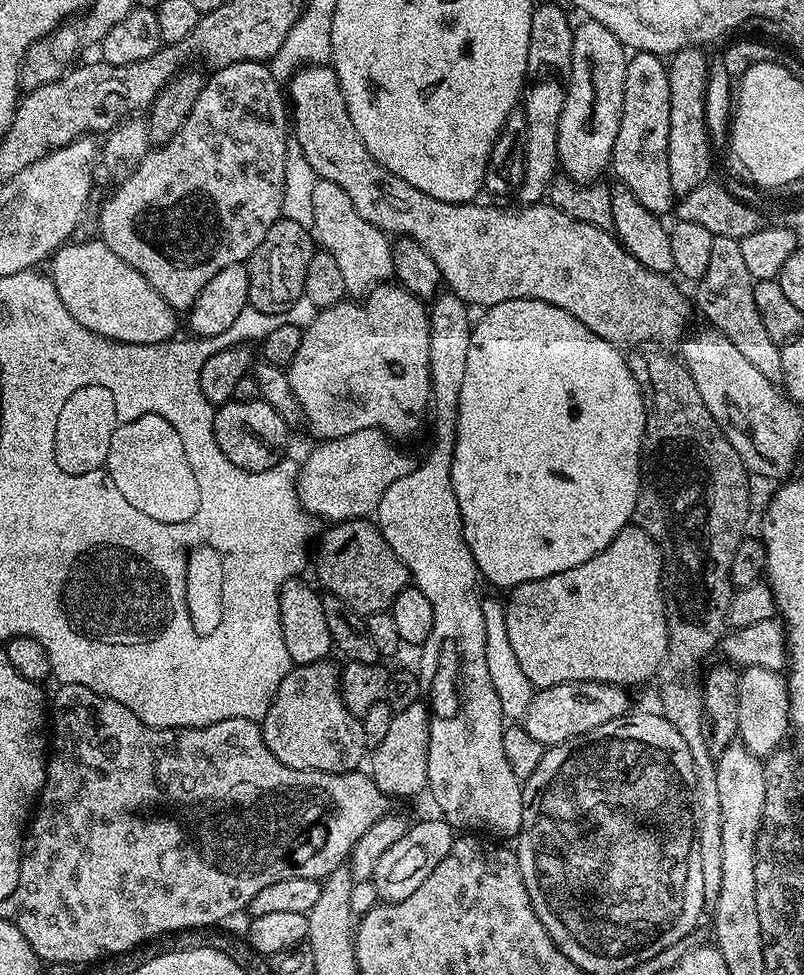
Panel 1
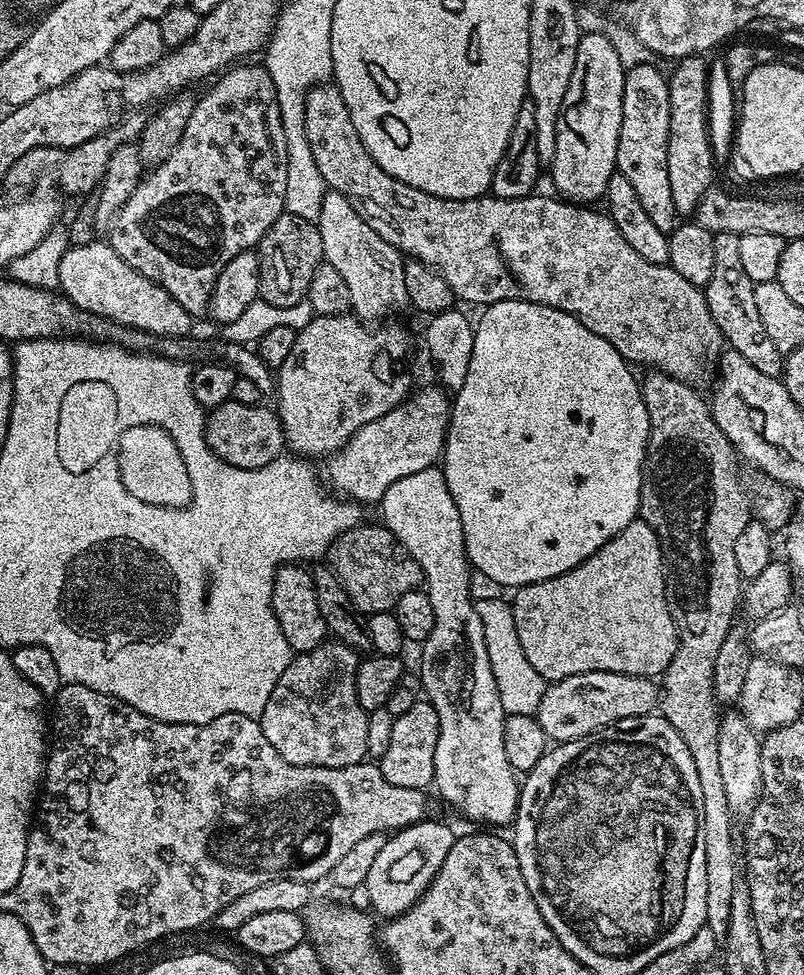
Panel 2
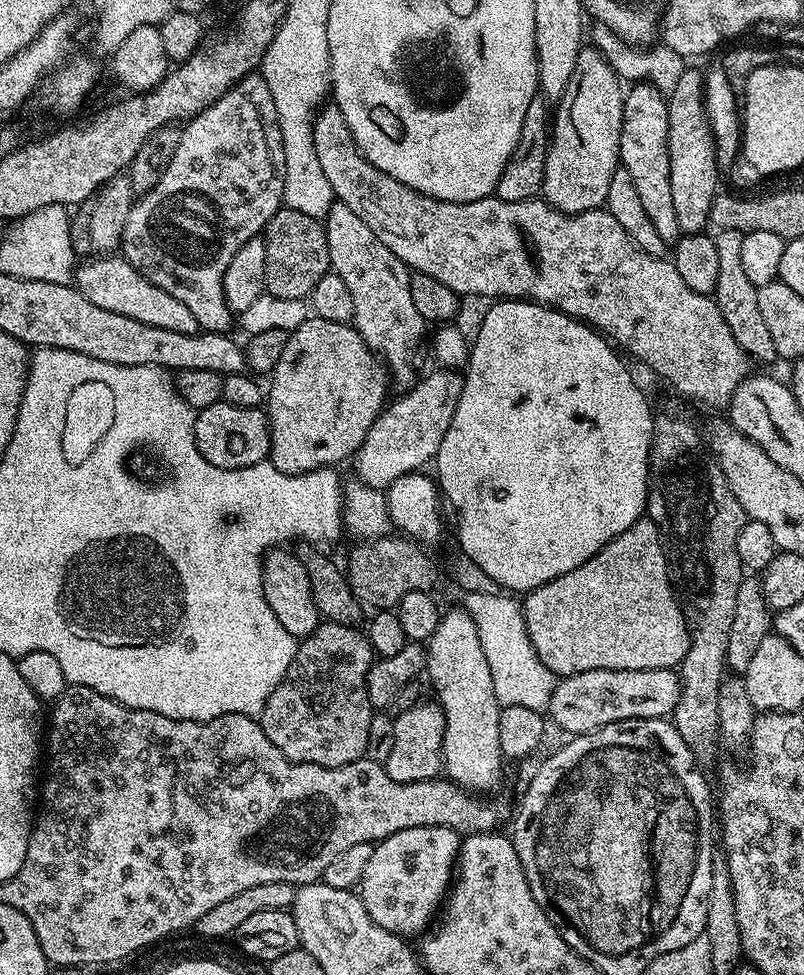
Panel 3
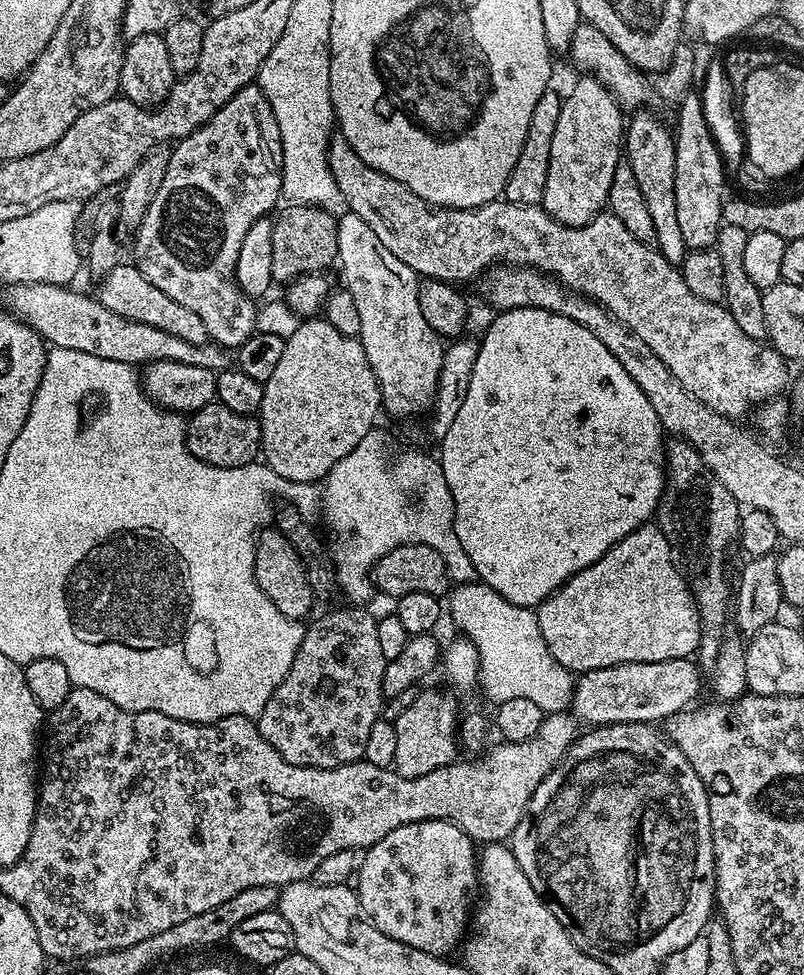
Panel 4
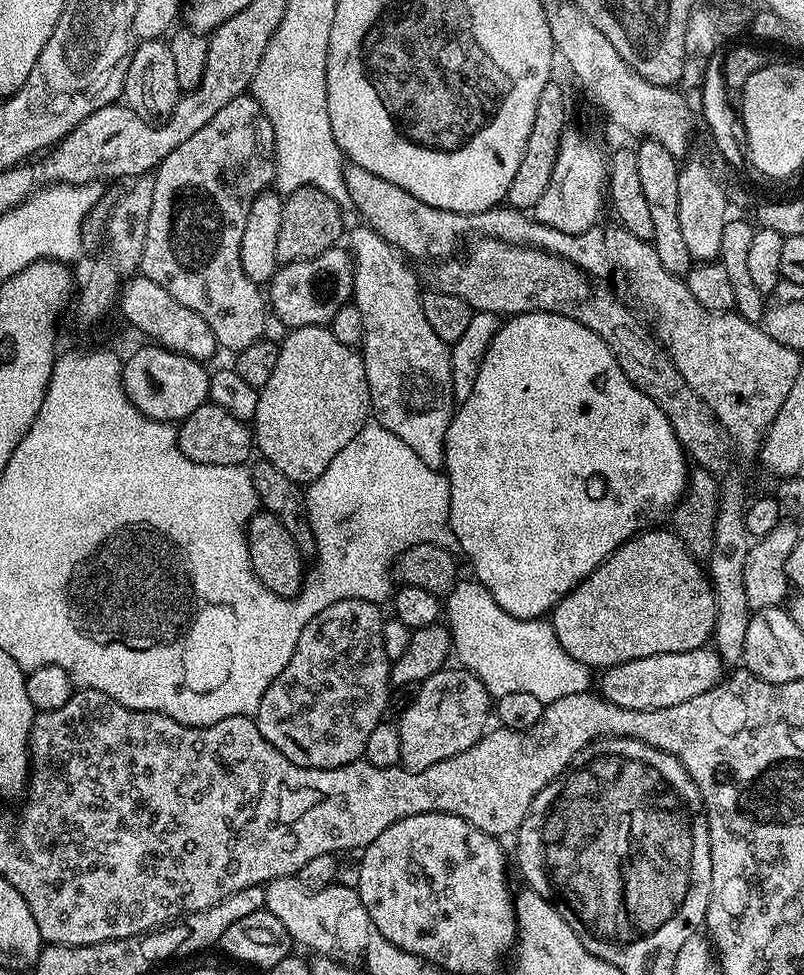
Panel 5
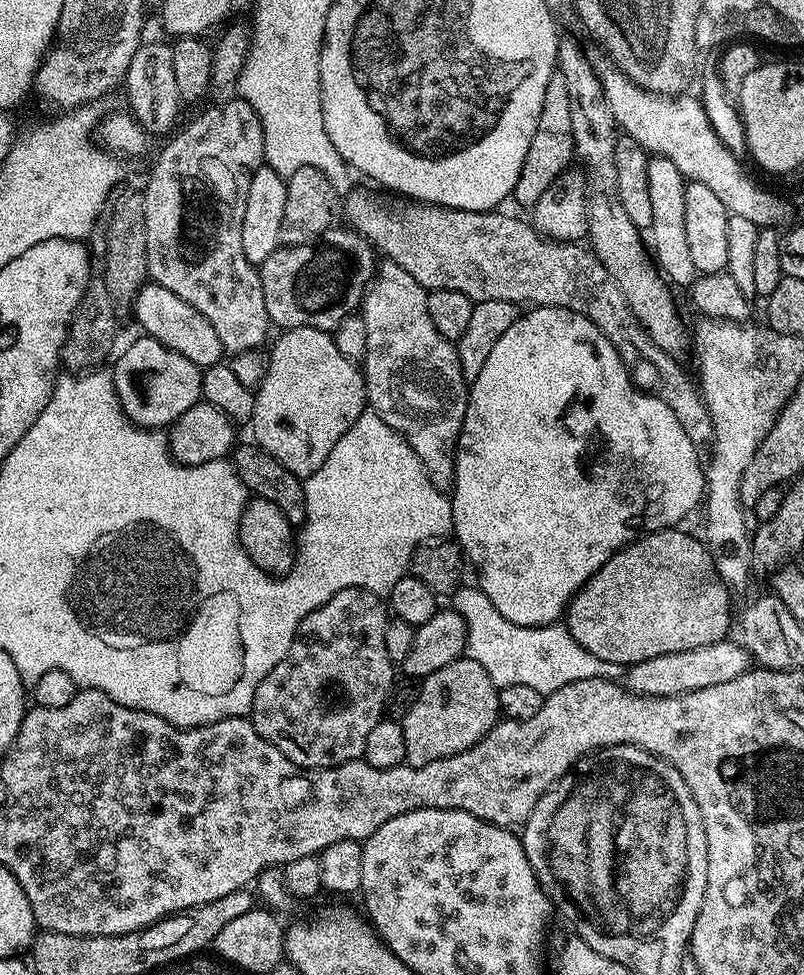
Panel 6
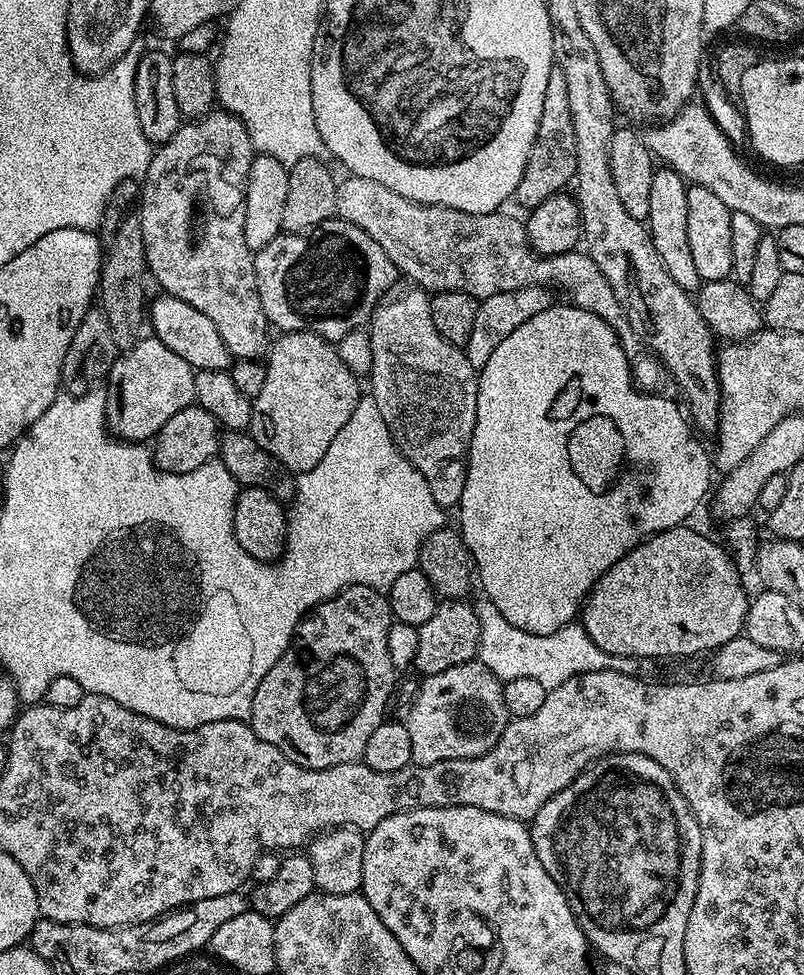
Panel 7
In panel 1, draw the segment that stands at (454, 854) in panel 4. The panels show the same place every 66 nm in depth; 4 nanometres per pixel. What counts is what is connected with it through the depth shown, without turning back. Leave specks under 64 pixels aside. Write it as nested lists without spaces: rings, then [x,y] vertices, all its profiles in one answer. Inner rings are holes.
[[[435,819],[424,820],[421,824],[413,823],[408,832],[402,834],[402,838],[398,838],[398,842],[394,842],[386,854],[382,854],[374,877],[381,901],[393,904],[402,898],[410,898],[410,894],[414,894],[414,890],[426,882],[428,875],[434,871],[434,866],[446,858],[454,839],[454,829],[447,820]]]

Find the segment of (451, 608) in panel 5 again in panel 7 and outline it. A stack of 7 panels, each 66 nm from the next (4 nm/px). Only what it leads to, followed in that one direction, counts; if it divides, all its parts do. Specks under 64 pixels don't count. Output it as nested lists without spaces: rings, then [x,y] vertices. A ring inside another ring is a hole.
[[[487,598],[475,601],[478,626],[482,629],[482,643],[476,651],[483,664],[489,668],[501,682],[514,678],[534,678],[542,682],[544,688],[562,686],[566,678],[574,678],[578,674],[586,674],[594,670],[614,670],[627,676],[637,671],[635,656],[619,656],[606,654],[600,650],[586,634],[583,623],[573,622],[565,628],[559,628],[554,634],[530,634],[526,630],[518,630],[518,626],[510,626],[502,614],[498,614],[498,606]]]

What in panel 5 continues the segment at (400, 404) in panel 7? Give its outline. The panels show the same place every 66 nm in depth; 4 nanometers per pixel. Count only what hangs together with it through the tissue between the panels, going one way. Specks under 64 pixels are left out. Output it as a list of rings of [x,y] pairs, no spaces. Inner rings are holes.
[[[359,227],[352,232],[352,248],[350,247],[352,294],[358,310],[362,310],[362,355],[375,423],[402,438],[402,442],[406,442],[406,446],[410,446],[410,450],[414,450],[414,454],[418,454],[418,458],[426,462],[426,466],[443,469],[446,430],[458,404],[450,374],[449,345],[444,344],[442,338],[434,334],[430,322],[426,322],[426,314],[422,314],[420,305],[422,288],[421,285],[416,285],[415,274],[404,265],[405,257],[386,243],[373,228]]]

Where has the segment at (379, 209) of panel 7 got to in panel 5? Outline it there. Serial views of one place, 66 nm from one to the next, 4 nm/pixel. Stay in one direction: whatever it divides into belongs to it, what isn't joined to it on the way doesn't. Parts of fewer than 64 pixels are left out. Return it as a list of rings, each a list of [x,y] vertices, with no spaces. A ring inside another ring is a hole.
[[[480,238],[480,241],[468,253],[466,252],[463,253],[464,260],[449,258],[435,265],[436,269],[432,272],[431,284],[435,291],[454,294],[465,300],[475,311],[495,312],[501,318],[521,316],[524,312],[553,312],[554,314],[562,314],[566,318],[574,318],[574,322],[582,322],[582,326],[594,330],[594,334],[598,334],[598,338],[602,338],[602,342],[606,342],[606,346],[610,346],[610,354],[614,354],[618,366],[622,366],[626,378],[630,378],[634,387],[642,390],[642,394],[649,396],[658,406],[658,410],[662,410],[662,414],[666,414],[666,418],[670,422],[678,442],[684,447],[685,453],[693,461],[696,459],[695,463],[699,467],[717,470],[716,468],[723,466],[724,459],[728,456],[728,448],[730,452],[730,441],[724,429],[716,423],[716,417],[701,402],[698,394],[694,394],[694,390],[690,390],[690,386],[686,386],[686,382],[682,378],[682,374],[678,374],[674,362],[659,343],[653,339],[649,329],[638,319],[637,313],[607,283],[595,278],[590,279],[588,273],[582,271],[578,265],[572,264],[560,256],[543,252],[540,248],[526,248],[522,244],[511,244],[505,240]]]

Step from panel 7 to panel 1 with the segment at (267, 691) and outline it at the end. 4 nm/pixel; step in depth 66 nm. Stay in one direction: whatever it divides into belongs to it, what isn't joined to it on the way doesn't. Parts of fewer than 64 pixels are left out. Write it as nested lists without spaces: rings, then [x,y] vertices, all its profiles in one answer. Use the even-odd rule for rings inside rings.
[[[327,659],[289,668],[270,702],[270,710],[266,710],[262,721],[264,741],[270,754],[286,766],[315,772],[355,772],[363,765],[360,764],[363,760],[365,763],[364,721],[346,710],[346,702],[340,693],[340,668],[332,663]]]

